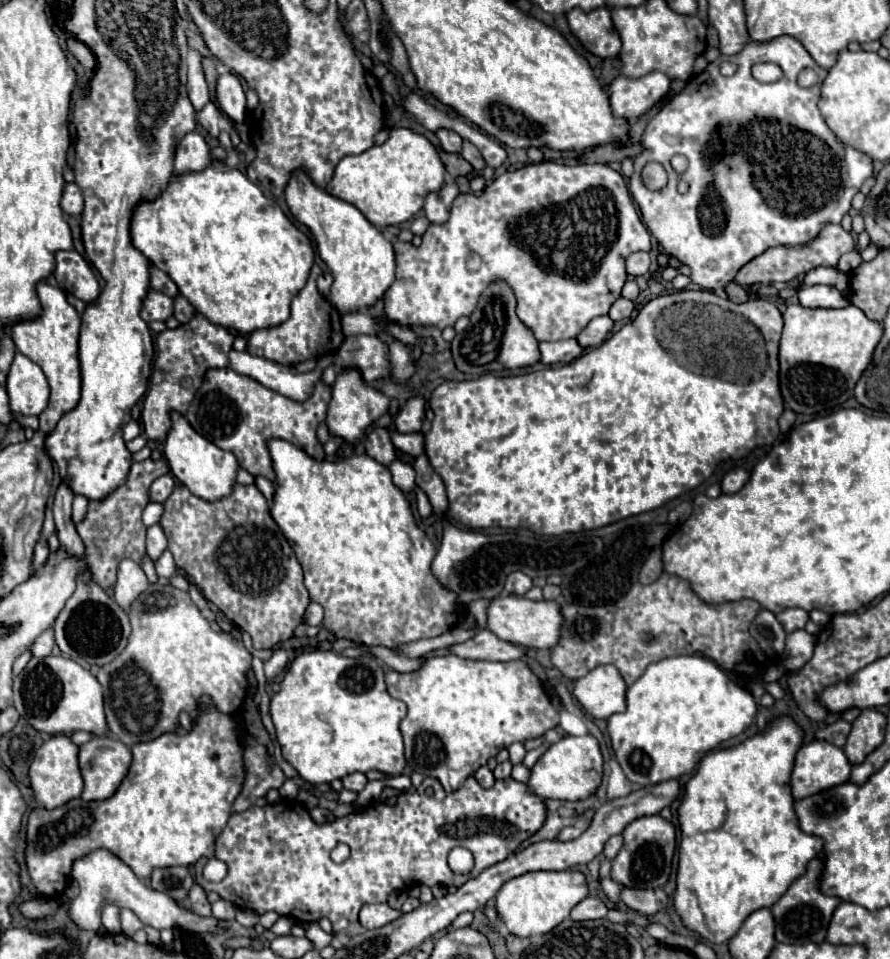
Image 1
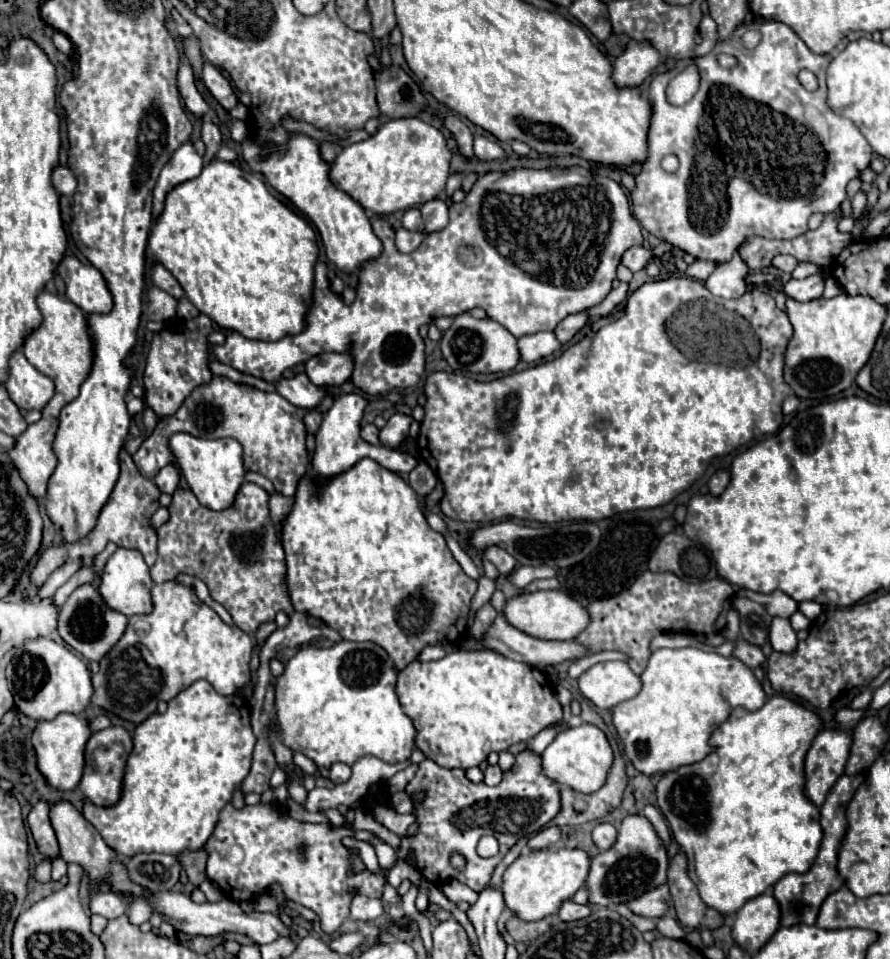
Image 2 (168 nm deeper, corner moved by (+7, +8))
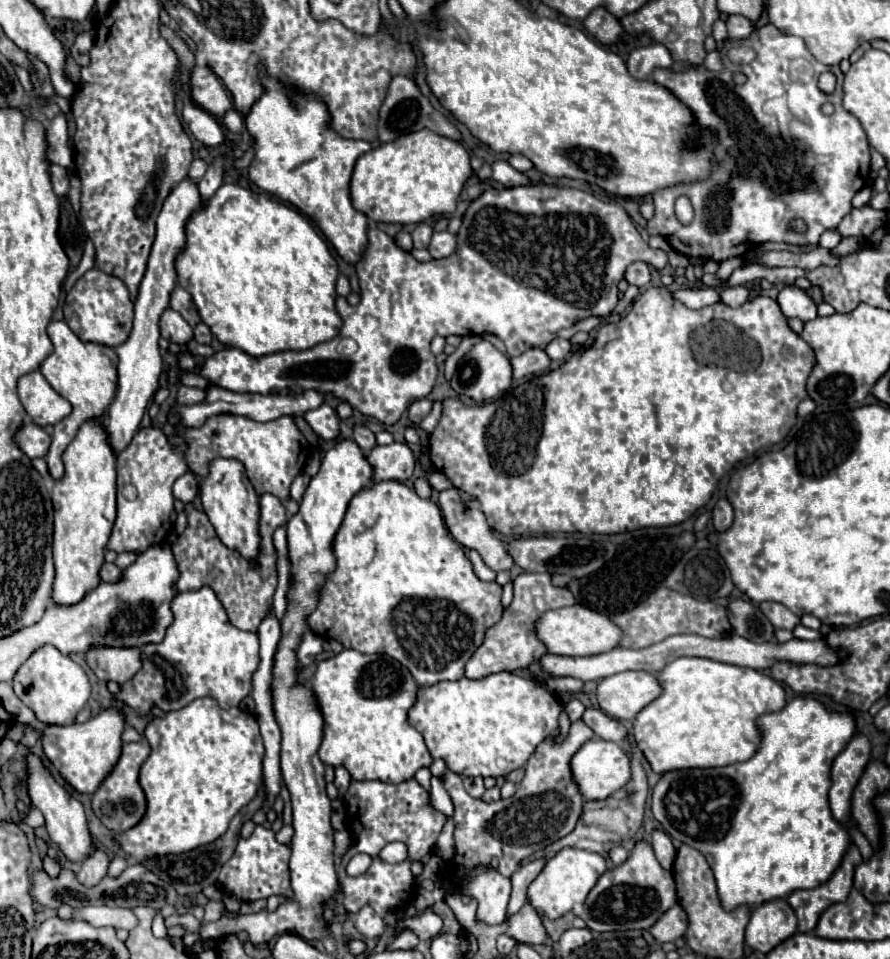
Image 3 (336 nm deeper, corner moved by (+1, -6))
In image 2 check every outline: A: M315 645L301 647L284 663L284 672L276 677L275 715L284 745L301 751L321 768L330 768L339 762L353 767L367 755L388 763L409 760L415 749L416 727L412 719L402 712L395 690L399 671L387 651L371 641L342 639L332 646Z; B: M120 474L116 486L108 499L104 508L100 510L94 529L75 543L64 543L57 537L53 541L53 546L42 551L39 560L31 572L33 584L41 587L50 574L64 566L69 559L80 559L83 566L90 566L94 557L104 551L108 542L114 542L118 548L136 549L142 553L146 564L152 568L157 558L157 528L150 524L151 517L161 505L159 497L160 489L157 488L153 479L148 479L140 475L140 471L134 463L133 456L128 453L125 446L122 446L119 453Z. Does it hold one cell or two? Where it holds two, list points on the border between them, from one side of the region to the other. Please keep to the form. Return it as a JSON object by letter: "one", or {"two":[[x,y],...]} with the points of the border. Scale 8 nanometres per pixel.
{"A":"one","B":"one"}

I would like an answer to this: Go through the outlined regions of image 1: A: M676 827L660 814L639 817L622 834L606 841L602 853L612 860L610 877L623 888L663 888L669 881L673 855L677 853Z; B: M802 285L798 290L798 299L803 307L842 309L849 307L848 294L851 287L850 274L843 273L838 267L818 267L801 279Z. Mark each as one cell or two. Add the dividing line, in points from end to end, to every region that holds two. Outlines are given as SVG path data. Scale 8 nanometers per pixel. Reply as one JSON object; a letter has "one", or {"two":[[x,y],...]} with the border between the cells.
{"A":{"two":[[622,834],[622,845],[618,853],[611,859]]},"B":{"two":[[801,287],[817,283],[828,284],[835,286],[846,295]]}}

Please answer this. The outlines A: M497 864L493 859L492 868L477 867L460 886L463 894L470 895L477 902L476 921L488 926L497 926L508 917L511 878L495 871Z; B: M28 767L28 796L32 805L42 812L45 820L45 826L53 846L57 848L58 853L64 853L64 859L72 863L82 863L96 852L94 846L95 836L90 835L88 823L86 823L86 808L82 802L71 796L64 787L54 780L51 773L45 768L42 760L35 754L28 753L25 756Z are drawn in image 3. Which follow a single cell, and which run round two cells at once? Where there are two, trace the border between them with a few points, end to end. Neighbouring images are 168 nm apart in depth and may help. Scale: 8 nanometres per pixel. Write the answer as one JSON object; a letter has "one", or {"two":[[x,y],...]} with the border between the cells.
{"A":"one","B":"one"}

